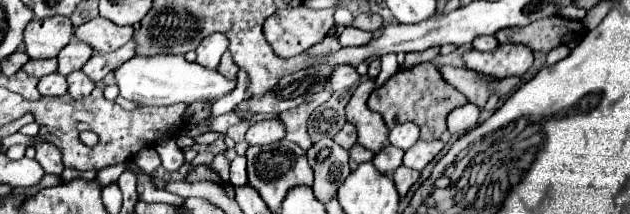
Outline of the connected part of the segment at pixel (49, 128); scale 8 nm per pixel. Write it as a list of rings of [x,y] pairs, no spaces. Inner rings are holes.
[[[95,87],[89,97],[79,101],[73,101],[69,95],[41,97],[39,101],[31,103],[31,113],[41,127],[39,139],[55,143],[63,151],[65,167],[73,167],[79,171],[99,171],[103,167],[127,161],[129,155],[135,157],[141,149],[153,147],[167,135],[179,135],[185,127],[183,117],[187,107],[189,105],[185,103],[177,103],[171,107],[137,107],[133,111],[125,111],[115,101],[107,101],[101,87]],[[85,129],[99,135],[99,143],[91,149],[79,141],[79,133]]]

